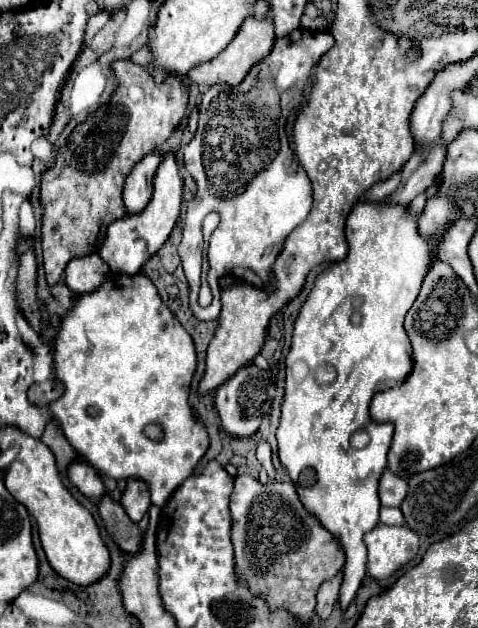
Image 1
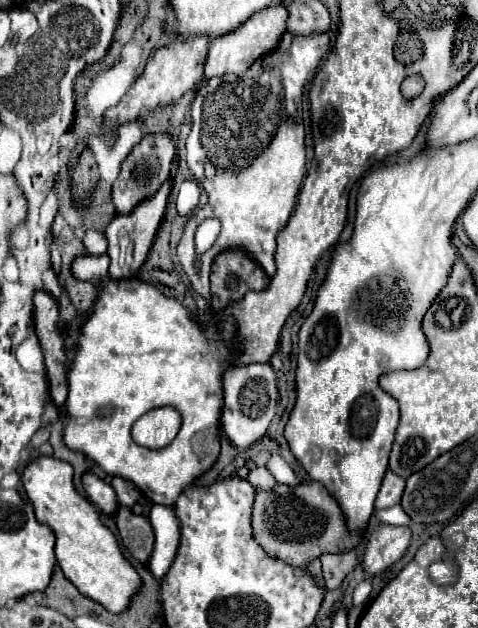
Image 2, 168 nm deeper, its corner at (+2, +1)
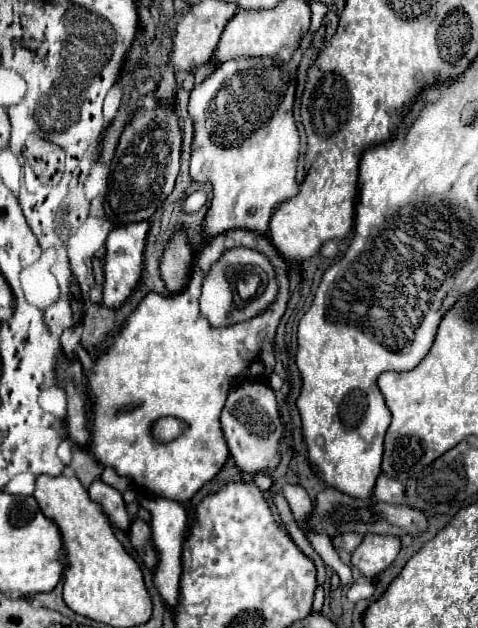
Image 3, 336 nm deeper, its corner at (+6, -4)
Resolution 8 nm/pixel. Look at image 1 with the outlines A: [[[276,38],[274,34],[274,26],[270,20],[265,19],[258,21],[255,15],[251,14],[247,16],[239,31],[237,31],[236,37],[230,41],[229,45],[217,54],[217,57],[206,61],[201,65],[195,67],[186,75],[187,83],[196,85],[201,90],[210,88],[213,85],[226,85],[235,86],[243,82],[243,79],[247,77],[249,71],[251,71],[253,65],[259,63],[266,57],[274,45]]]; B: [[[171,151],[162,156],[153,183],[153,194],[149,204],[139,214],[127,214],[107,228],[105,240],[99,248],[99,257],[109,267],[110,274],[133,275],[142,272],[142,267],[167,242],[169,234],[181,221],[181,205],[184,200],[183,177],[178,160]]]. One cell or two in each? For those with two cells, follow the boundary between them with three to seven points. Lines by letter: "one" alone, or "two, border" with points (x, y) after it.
A: one
B: one

